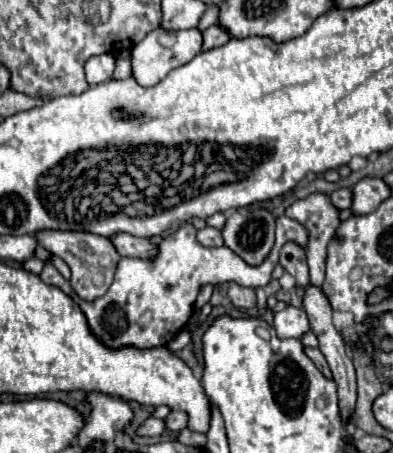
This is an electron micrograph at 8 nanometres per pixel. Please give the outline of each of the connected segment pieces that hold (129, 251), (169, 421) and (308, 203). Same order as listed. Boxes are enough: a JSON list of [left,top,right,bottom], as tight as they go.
[[109,232,157,258],[165,412,187,432],[285,194,339,286]]

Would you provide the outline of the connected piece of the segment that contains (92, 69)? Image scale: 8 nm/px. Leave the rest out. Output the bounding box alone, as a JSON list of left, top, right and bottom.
[85,54,115,86]

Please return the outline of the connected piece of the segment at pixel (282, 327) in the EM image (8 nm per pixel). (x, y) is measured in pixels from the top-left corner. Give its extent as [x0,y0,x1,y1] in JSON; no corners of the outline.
[273,306,309,338]

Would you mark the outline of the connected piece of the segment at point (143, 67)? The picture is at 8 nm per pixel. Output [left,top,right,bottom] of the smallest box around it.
[131,28,201,88]

